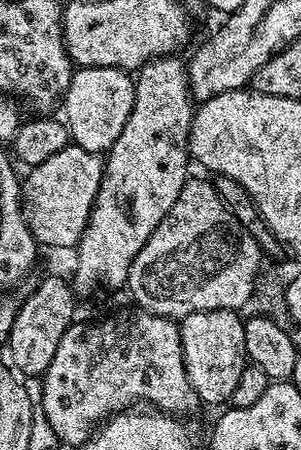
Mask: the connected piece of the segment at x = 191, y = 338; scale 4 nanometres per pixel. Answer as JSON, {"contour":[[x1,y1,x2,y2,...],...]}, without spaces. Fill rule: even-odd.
{"contour":[[199,311,179,320,182,337,182,353,190,385,198,393,201,404,224,403,232,398,234,388,242,377,242,369,248,363,244,319,235,311]]}

